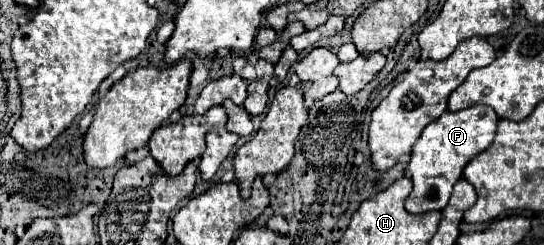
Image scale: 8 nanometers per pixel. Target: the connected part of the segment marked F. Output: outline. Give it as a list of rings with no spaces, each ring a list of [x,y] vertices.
[[[473,105],[469,109],[455,111],[455,113],[447,111],[437,121],[429,123],[411,151],[409,171],[413,179],[413,191],[407,197],[405,209],[413,215],[445,209],[453,185],[463,177],[465,165],[493,143],[497,121],[499,117],[491,107]]]

